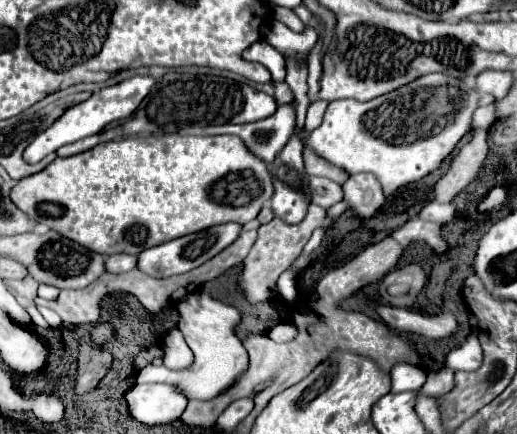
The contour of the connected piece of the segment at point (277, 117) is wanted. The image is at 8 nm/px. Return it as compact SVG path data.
M295 101L281 105L271 117L257 121L257 123L247 123L247 125L221 125L221 127L213 127L217 131L231 133L241 137L241 141L245 143L245 147L259 159L263 159L267 165L273 165L273 161L277 159L277 155L283 151L283 147L287 145L287 141L291 139L291 133L295 131Z

